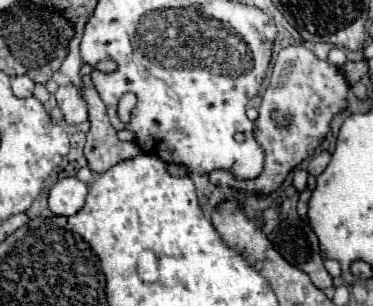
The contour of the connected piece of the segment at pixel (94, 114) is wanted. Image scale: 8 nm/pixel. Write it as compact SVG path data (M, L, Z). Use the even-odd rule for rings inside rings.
M89 66L81 68L83 82L85 82L83 96L89 104L89 122L91 122L91 130L87 134L87 144L85 144L85 156L89 160L91 170L105 172L117 162L137 156L139 148L133 142L121 142L117 138L117 132L109 122L105 104L101 102L99 94L93 90L89 72L91 72Z

